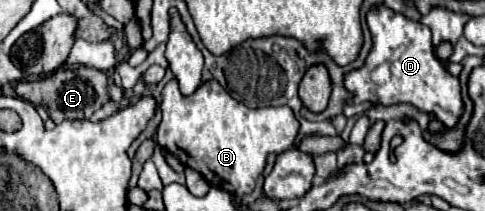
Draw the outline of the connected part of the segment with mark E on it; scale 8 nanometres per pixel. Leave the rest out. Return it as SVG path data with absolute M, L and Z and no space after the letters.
M78 67L78 69L56 69L50 77L42 81L20 81L16 85L16 95L24 101L30 101L34 107L44 105L46 113L54 123L62 123L64 119L90 119L96 109L100 109L108 99L108 77L94 67Z

